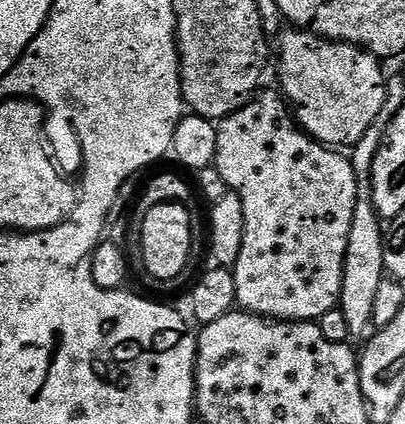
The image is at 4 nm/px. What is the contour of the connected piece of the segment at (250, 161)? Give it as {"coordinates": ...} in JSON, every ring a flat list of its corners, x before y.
{"coordinates":[[259,92,250,98,250,102,240,107,232,115,222,118,217,122,218,138,216,139,216,155,213,168,224,175,227,190,233,191,238,196,244,211,244,231,242,232,242,246,240,255,232,267,234,282,236,283,237,304,245,312,254,314,255,317,265,317,275,321,293,323,296,321,317,322,326,312,339,308,342,300,342,284,344,283,344,259,348,251,348,234,352,232,352,215,356,211,358,202,358,180,354,174,354,166,349,156,341,157,341,152,327,147,311,139,300,128,291,106,284,100,281,92]]}

